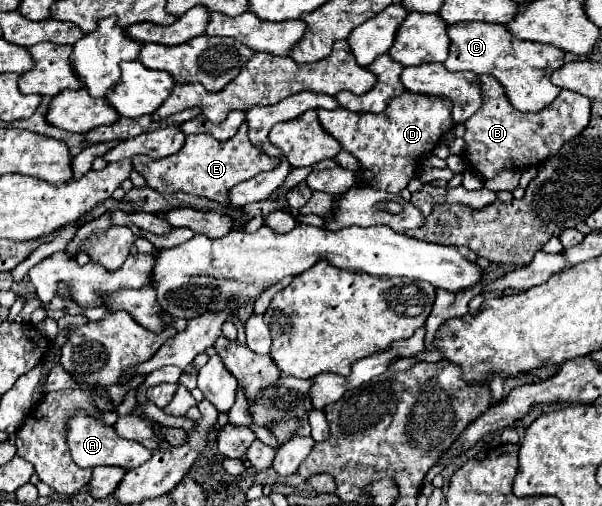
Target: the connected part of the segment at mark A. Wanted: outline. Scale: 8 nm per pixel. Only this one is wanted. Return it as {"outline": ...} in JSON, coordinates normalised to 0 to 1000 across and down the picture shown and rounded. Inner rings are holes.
{"outline":[[[128,814],[121,830],[115,830],[115,854],[111,854],[111,877],[118,889],[118,905],[131,925],[154,925],[154,921],[198,921],[204,929],[221,929],[244,913],[254,901],[254,889],[241,885],[231,874],[214,874],[208,866],[198,866],[184,842],[164,838],[154,822],[141,814]]]}

